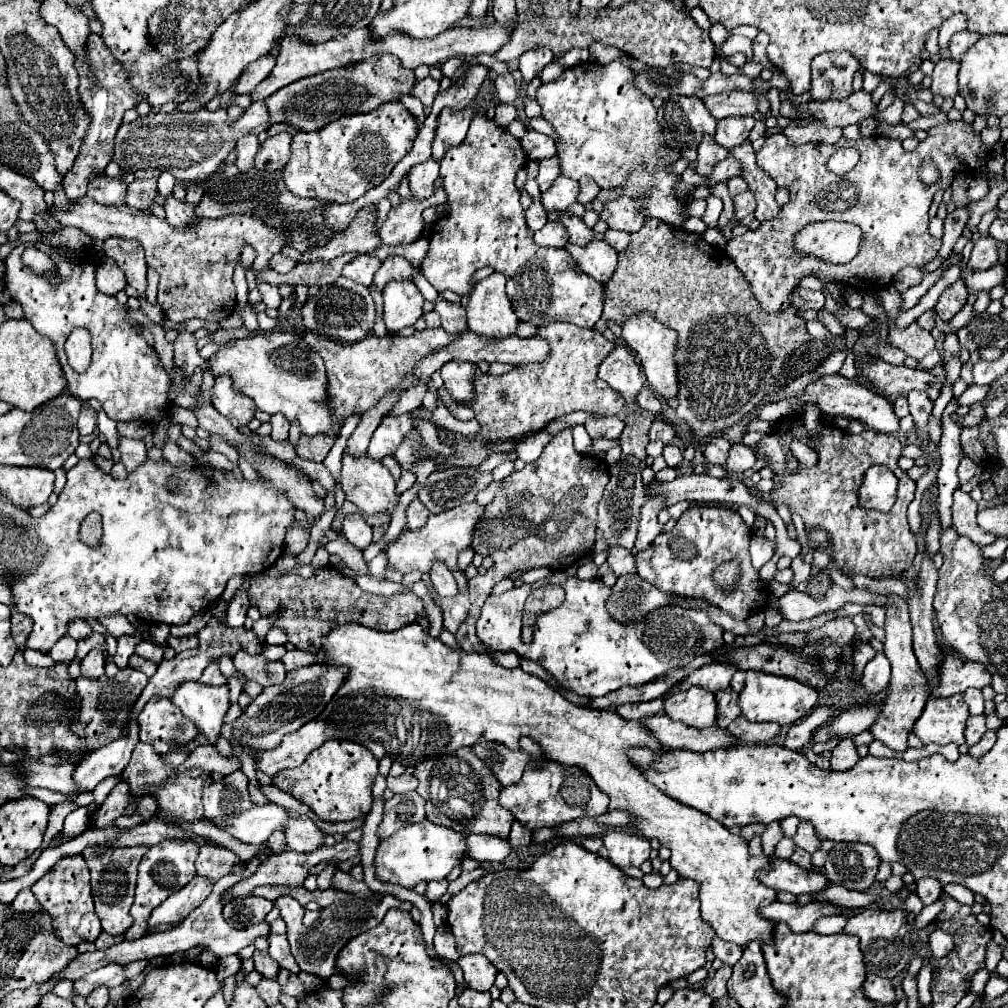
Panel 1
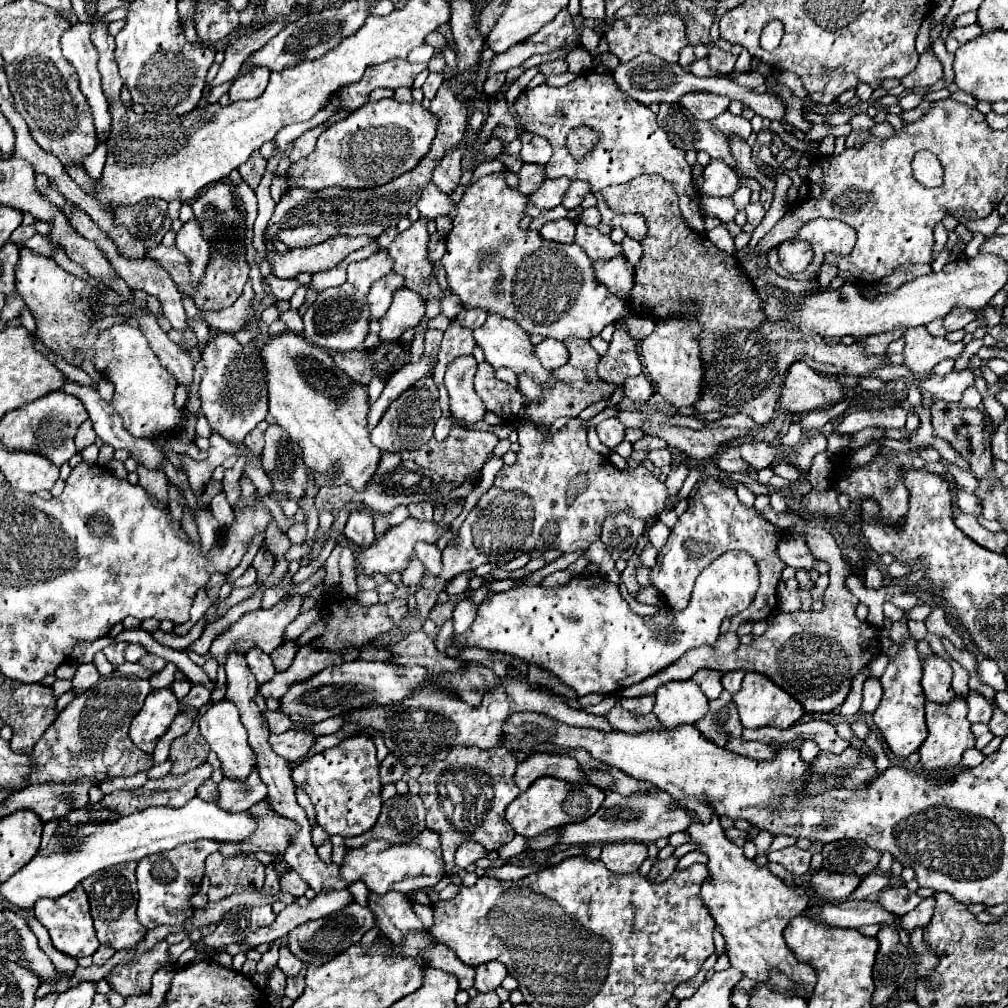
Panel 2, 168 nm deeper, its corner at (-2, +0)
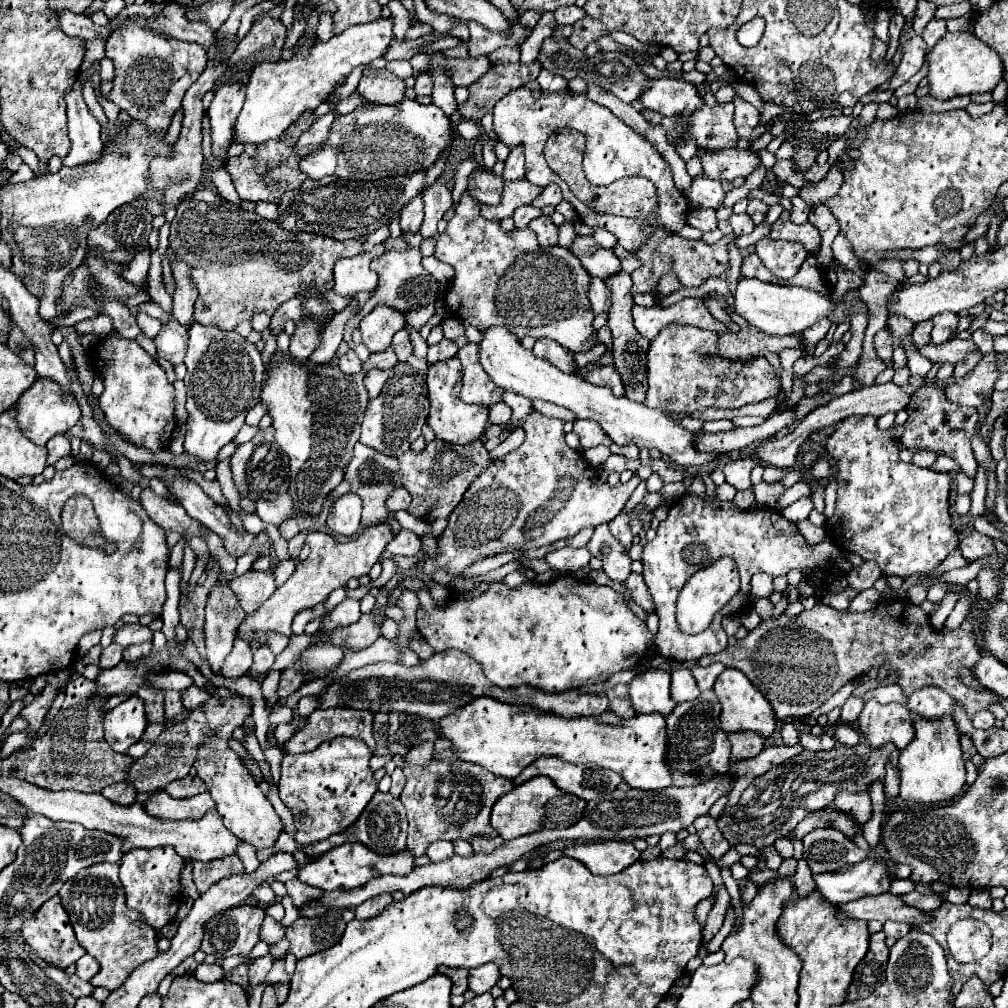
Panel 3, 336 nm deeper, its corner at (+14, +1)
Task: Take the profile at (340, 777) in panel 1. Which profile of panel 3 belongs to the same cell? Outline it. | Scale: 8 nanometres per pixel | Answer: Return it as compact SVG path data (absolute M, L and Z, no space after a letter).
M352 737L326 741L312 753L284 755L278 795L294 817L294 841L298 845L312 845L340 833L360 817L372 795L378 791L378 783L368 765L370 757L370 749Z

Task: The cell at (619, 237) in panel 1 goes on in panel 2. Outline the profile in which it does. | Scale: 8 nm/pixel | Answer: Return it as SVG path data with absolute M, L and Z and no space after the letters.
M628 236L622 240L622 250L624 250L624 256L626 256L626 260L628 260L630 264L636 264L636 262L640 260L640 256L642 256L642 246L640 246L640 242L636 242L636 240L628 238Z

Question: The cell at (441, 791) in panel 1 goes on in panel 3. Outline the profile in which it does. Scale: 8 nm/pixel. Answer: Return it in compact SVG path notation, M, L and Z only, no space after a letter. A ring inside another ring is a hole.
M436 741L438 759L426 767L406 765L406 787L400 795L408 811L408 851L414 857L424 855L430 843L438 839L472 839L476 835L494 837L496 831L490 825L490 811L498 797L508 793L514 785L502 777L488 773L488 769L466 763L454 757L446 741ZM442 745L442 747L440 747Z

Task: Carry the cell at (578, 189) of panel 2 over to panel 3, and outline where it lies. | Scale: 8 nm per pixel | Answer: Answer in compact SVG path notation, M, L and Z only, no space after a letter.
M548 185L542 189L542 193L536 197L536 201L532 201L536 207L546 207L546 205L558 205L562 201L562 191L558 185Z

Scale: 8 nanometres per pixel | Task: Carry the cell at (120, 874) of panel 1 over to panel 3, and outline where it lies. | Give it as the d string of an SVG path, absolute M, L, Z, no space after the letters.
M98 863L82 869L74 879L68 879L62 885L58 897L70 915L70 925L76 931L78 943L100 963L98 975L90 981L94 987L114 991L128 979L132 969L158 955L156 929L144 921L142 913L126 907L116 863Z

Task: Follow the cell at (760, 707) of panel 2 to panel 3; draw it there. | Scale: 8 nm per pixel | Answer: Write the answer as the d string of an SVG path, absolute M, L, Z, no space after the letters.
M724 669L720 673L720 677L714 683L714 693L722 705L722 713L720 713L720 727L726 733L736 733L736 731L754 731L760 733L762 737L770 737L776 729L776 717L774 711L770 707L770 703L766 701L766 697L748 681L748 677L744 677L744 673L736 671L736 669Z

